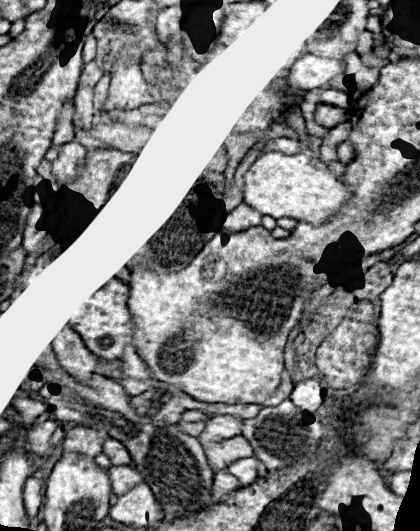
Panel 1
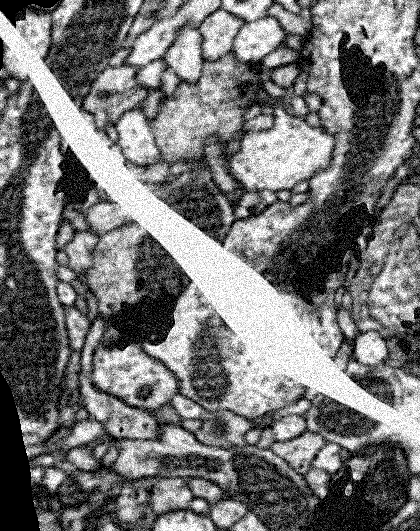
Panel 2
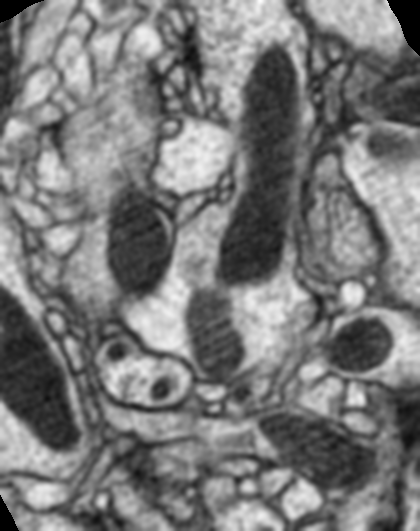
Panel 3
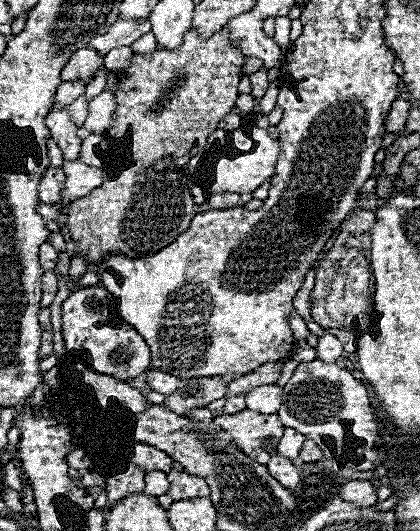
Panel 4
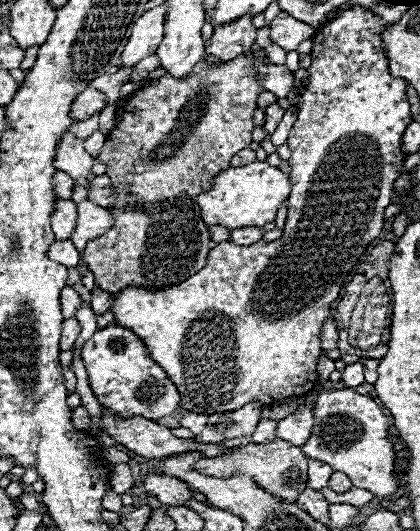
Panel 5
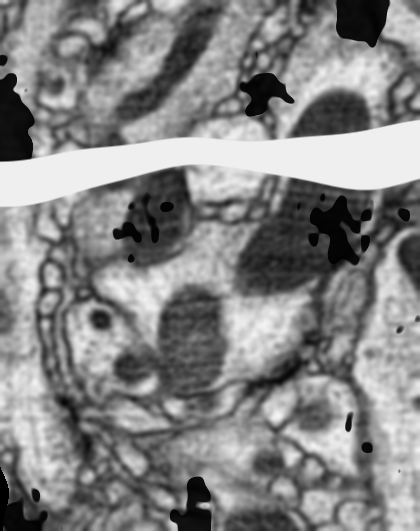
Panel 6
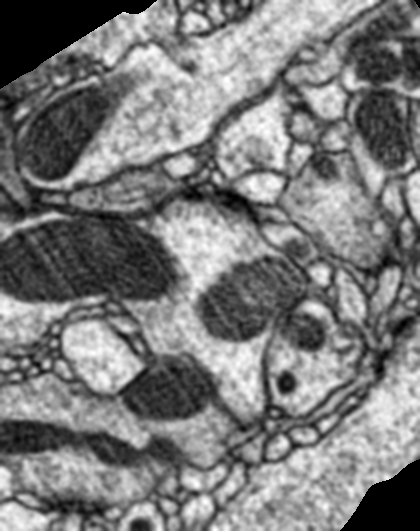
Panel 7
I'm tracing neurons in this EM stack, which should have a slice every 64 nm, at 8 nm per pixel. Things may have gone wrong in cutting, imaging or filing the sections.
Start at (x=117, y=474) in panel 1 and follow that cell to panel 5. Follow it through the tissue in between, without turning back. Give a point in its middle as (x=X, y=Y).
(x=217, y=523)

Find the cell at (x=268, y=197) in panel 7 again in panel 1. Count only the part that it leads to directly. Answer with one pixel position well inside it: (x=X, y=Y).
(x=221, y=428)

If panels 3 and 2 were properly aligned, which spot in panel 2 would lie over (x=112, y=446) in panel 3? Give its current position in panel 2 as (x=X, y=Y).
(x=82, y=429)

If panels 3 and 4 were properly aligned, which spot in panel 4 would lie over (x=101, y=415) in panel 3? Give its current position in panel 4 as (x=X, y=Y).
(x=49, y=356)

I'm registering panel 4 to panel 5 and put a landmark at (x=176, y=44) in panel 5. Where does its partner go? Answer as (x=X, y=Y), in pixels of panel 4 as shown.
(x=168, y=6)

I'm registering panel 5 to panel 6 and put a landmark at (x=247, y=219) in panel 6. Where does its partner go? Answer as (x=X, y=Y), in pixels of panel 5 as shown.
(x=263, y=240)

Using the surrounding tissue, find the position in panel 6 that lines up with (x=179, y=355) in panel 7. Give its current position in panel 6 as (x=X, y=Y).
(x=182, y=243)

